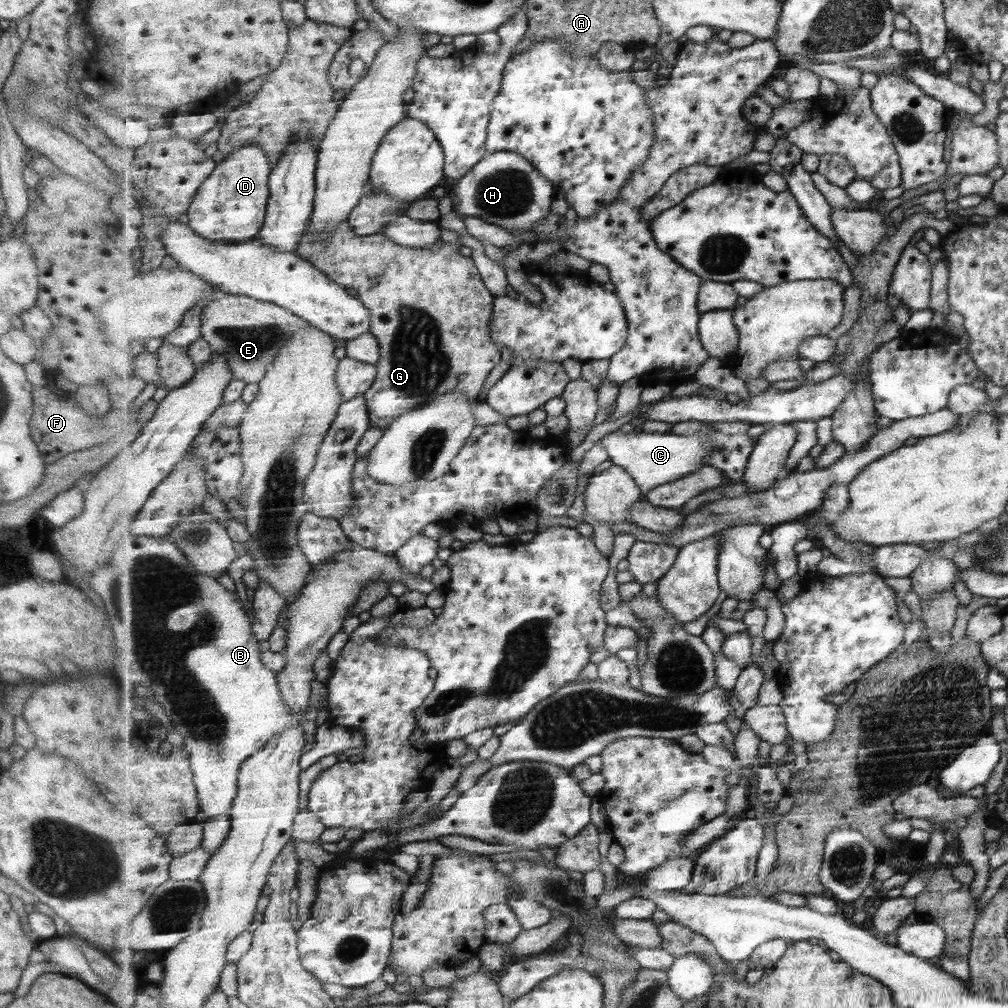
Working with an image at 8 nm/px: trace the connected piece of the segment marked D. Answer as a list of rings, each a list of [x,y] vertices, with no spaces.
[[[256,144],[229,154],[201,185],[188,208],[187,223],[198,235],[212,241],[243,244],[257,238],[263,228],[270,197],[273,168],[265,151]]]

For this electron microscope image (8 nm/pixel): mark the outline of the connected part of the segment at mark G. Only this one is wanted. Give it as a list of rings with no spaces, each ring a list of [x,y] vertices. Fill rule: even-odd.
[[[348,220],[338,226],[330,238],[320,238],[318,242],[314,242],[312,230],[308,229],[295,253],[313,263],[341,286],[354,288],[371,311],[371,334],[381,346],[381,359],[376,365],[377,380],[364,395],[372,425],[387,430],[391,422],[402,414],[445,396],[451,390],[461,390],[476,405],[489,372],[501,362],[501,358],[500,346],[491,340],[495,295],[483,282],[474,258],[459,253],[463,244],[438,242],[427,248],[406,247],[385,233],[361,236]],[[319,241],[325,241],[328,248],[314,250],[314,244]]]

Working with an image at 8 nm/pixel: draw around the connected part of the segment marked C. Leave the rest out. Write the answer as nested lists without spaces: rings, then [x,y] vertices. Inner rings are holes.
[[[617,429],[600,438],[599,442],[607,451],[609,460],[625,468],[636,480],[642,492],[642,498],[655,488],[667,482],[675,482],[703,467],[705,459],[713,453],[716,446],[711,437],[682,435],[675,433],[636,432],[623,433]]]

